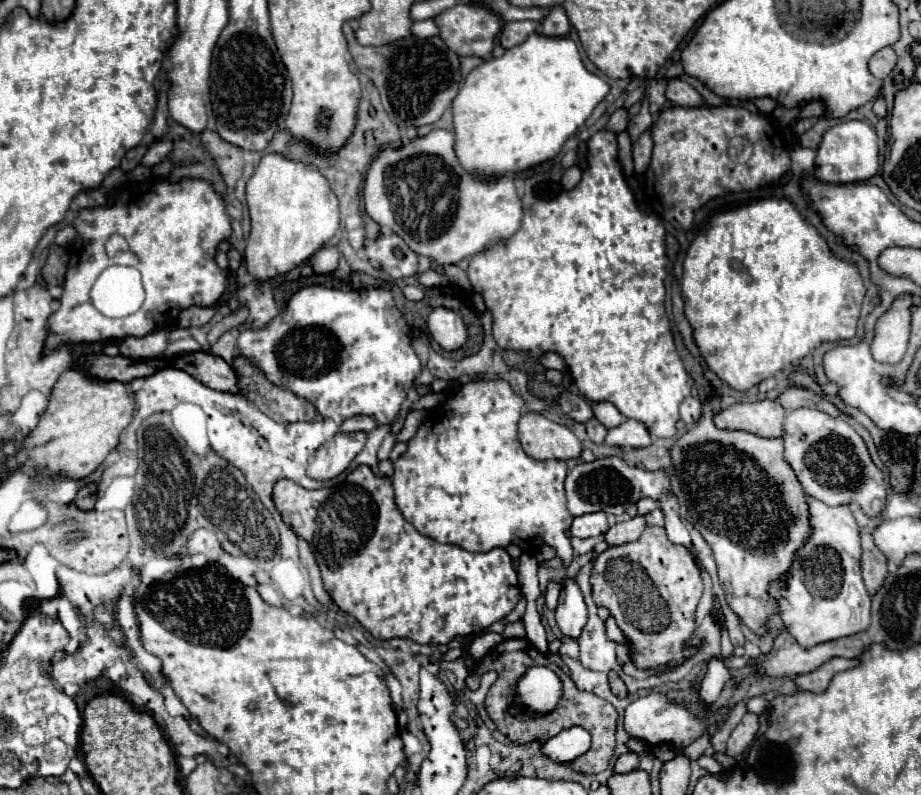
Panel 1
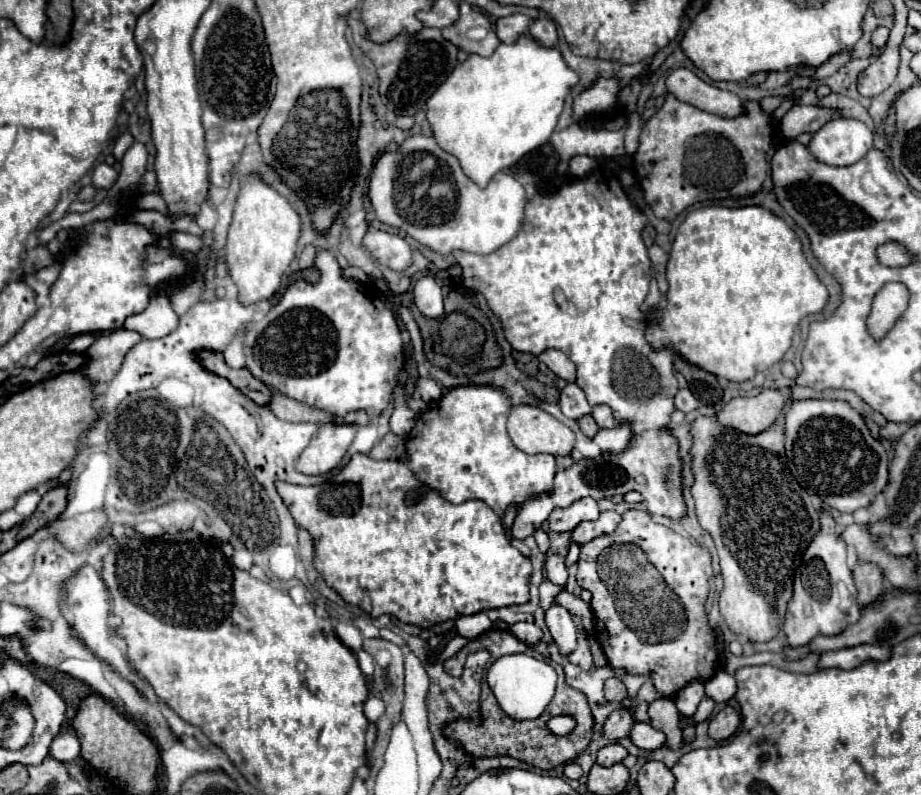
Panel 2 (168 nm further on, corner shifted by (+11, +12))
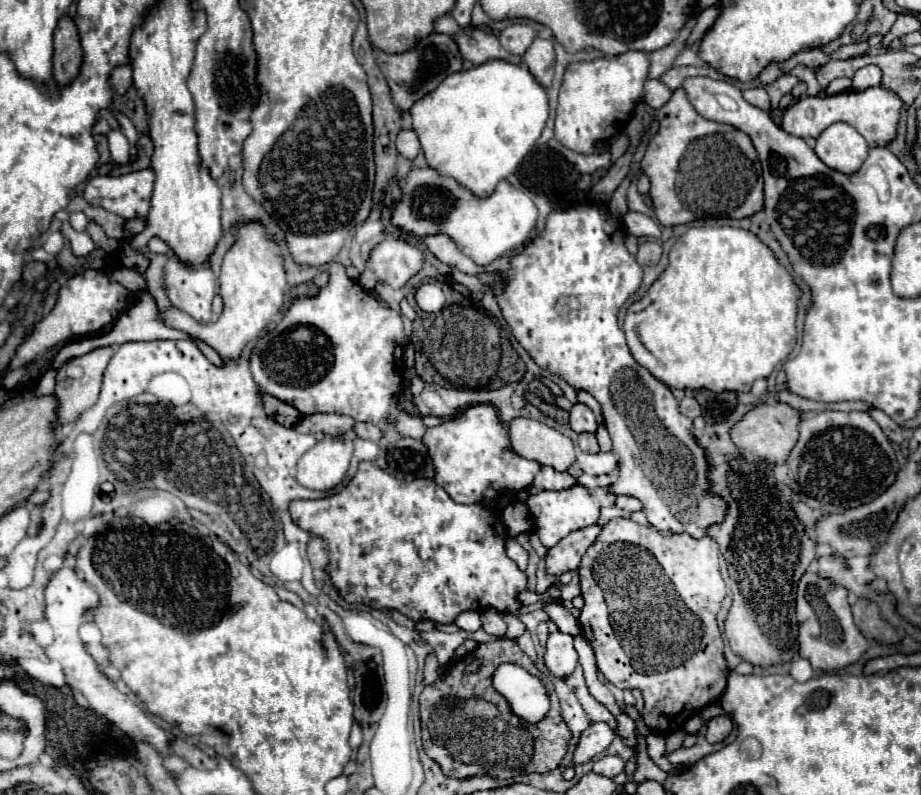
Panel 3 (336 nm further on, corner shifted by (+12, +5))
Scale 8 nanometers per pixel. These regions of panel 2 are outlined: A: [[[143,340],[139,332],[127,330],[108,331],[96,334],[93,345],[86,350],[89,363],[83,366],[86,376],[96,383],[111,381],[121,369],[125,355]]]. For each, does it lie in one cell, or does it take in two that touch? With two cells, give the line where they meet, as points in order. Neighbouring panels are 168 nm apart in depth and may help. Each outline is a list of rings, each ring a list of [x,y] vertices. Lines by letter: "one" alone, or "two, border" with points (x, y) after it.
A: one

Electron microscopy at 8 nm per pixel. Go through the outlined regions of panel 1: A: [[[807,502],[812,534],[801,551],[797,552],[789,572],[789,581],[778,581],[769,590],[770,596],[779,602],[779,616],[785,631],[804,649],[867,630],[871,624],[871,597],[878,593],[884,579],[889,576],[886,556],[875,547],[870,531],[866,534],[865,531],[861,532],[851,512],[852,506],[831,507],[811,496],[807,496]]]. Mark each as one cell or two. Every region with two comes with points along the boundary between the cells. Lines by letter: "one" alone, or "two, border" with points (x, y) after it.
A: two, border (861, 532), (860, 571), (865, 590), (871, 596)

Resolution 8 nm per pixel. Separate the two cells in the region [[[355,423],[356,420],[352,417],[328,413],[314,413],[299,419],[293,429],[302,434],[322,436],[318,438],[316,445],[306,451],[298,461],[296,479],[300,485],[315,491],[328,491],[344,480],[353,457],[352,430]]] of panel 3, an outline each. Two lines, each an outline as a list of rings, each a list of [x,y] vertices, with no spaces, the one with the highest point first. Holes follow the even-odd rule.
[[[314,413],[302,416],[295,424],[296,431],[318,436],[341,436],[352,433],[356,420],[346,415]]]
[[[352,433],[341,436],[322,436],[316,445],[306,451],[298,461],[296,479],[303,487],[315,491],[328,491],[334,489],[346,477],[351,457],[353,457]]]

